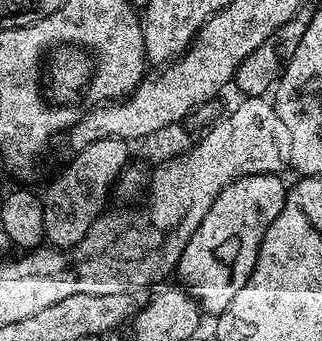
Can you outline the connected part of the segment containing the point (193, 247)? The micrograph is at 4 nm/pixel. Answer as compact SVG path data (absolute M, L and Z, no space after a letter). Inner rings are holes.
M279 174L246 176L233 181L209 206L209 214L201 218L201 226L193 230L193 238L185 246L177 269L178 283L191 293L204 313L226 312L229 302L237 298L241 286L249 282L265 230L273 226L273 218L285 206L288 185Z

